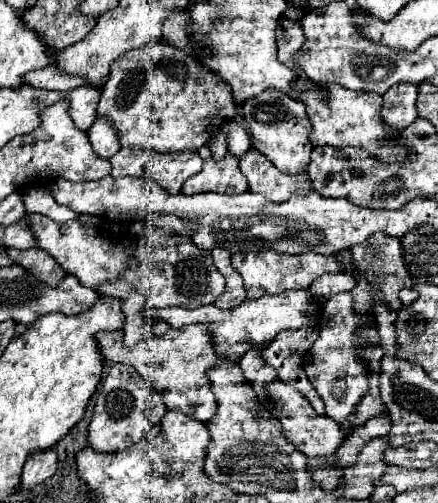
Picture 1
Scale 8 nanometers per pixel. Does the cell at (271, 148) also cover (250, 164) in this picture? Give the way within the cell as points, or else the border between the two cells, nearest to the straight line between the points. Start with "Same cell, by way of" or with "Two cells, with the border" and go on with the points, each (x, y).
Two cells, with the border (251, 147), (254, 147), (266, 156), (280, 172), (295, 176), (307, 171)

